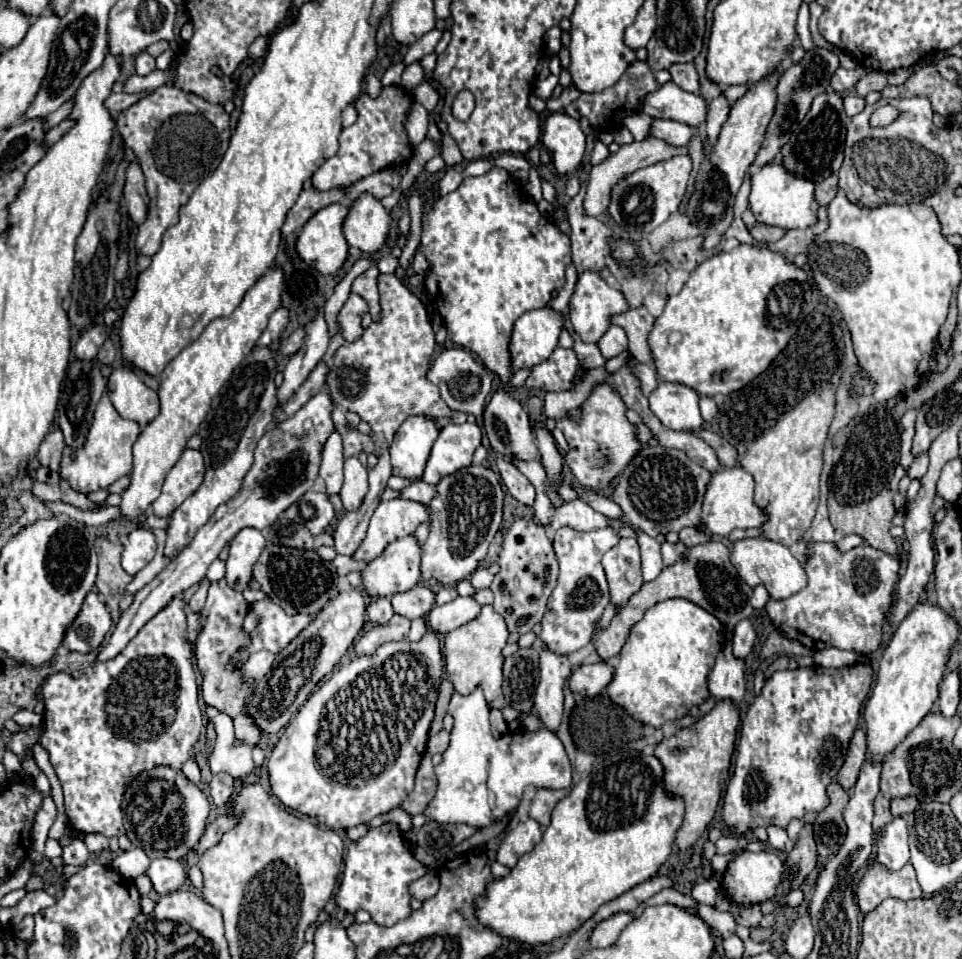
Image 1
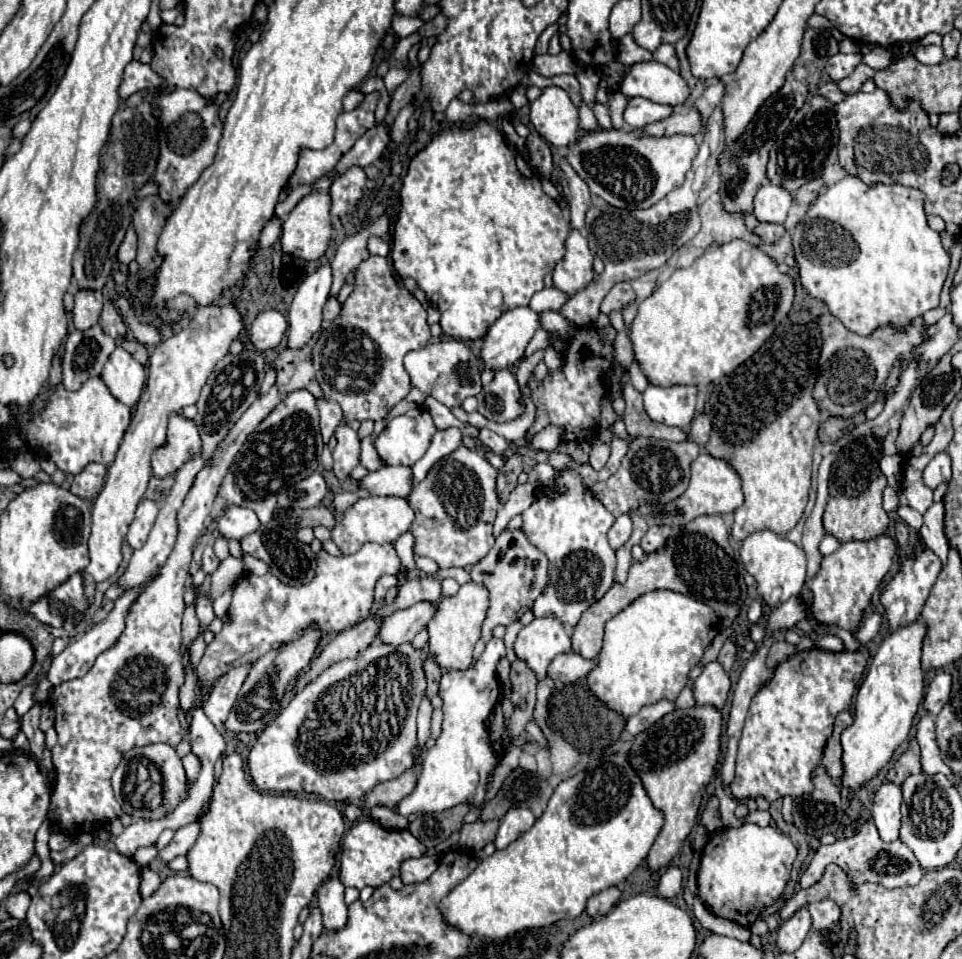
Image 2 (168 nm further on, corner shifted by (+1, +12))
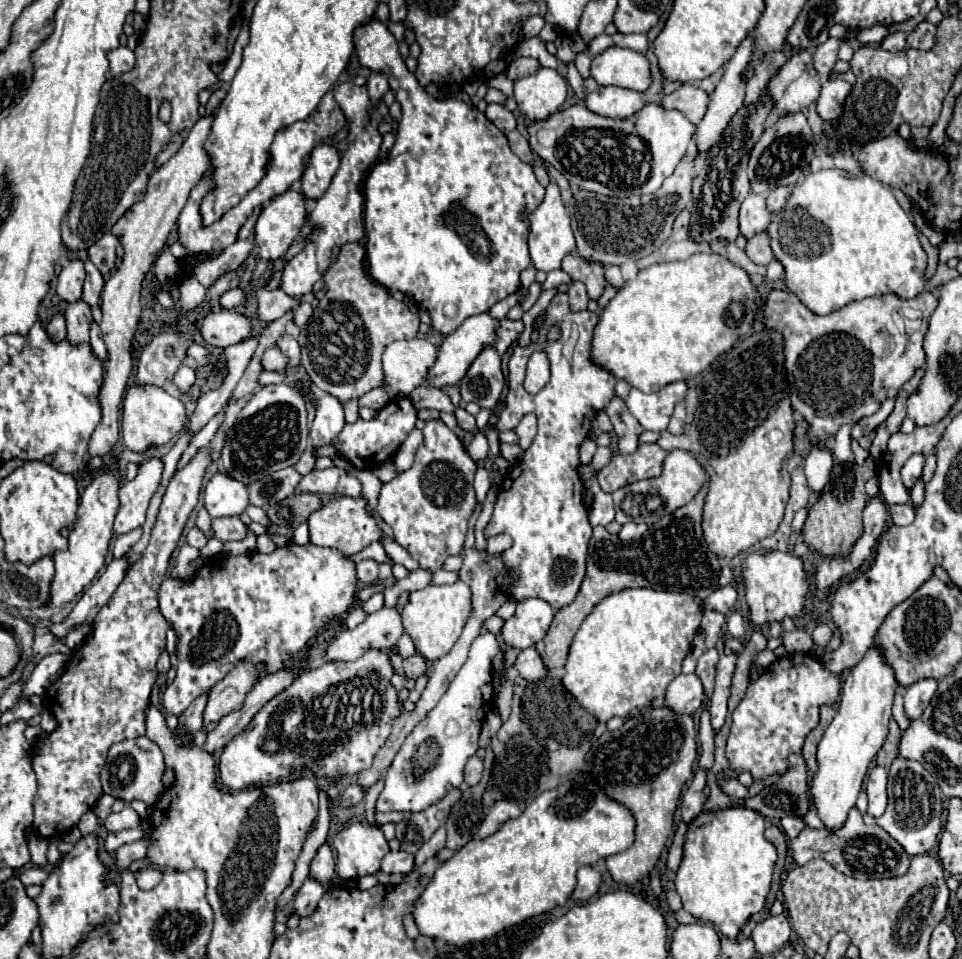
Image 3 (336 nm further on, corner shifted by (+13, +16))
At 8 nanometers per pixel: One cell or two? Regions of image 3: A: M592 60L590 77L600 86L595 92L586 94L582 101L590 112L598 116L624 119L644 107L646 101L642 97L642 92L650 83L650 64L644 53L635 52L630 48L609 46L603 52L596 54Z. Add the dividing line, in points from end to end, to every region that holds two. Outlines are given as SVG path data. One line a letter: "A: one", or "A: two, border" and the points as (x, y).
A: two, border (600, 85), (617, 85), (641, 93)

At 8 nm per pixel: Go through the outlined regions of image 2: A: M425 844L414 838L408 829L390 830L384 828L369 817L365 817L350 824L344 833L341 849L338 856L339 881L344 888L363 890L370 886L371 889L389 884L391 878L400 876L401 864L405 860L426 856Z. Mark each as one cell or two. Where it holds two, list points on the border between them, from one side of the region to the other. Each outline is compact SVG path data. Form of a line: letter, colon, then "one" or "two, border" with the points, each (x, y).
A: one

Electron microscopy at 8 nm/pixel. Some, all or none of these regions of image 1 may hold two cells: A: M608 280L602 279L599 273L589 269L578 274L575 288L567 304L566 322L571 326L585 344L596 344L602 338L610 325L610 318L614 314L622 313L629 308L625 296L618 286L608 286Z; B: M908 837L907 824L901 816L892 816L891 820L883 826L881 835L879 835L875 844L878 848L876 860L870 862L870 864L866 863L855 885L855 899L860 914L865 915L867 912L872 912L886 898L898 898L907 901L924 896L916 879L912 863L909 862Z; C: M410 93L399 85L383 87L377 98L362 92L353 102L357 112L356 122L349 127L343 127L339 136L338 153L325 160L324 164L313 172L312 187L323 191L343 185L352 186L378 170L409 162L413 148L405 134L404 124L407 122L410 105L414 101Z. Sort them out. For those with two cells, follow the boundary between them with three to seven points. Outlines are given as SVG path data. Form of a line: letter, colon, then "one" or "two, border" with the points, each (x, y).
A: one
B: two, border (876, 859), (887, 868), (893, 870), (908, 861)
C: one

